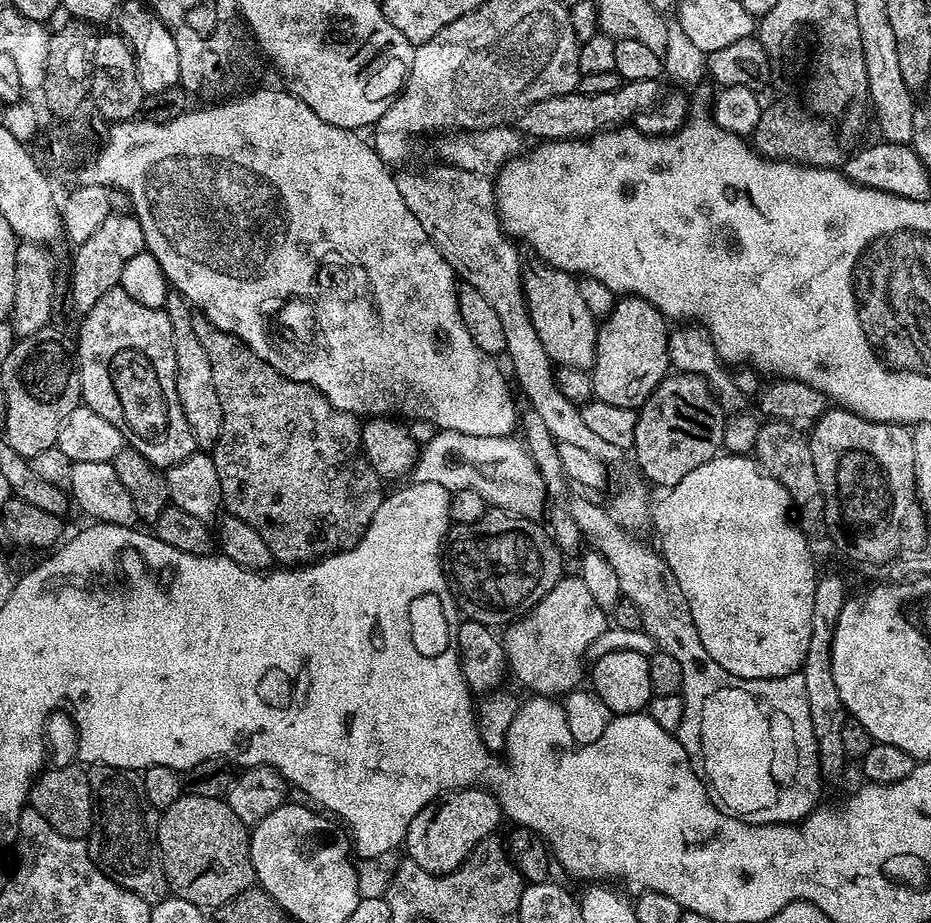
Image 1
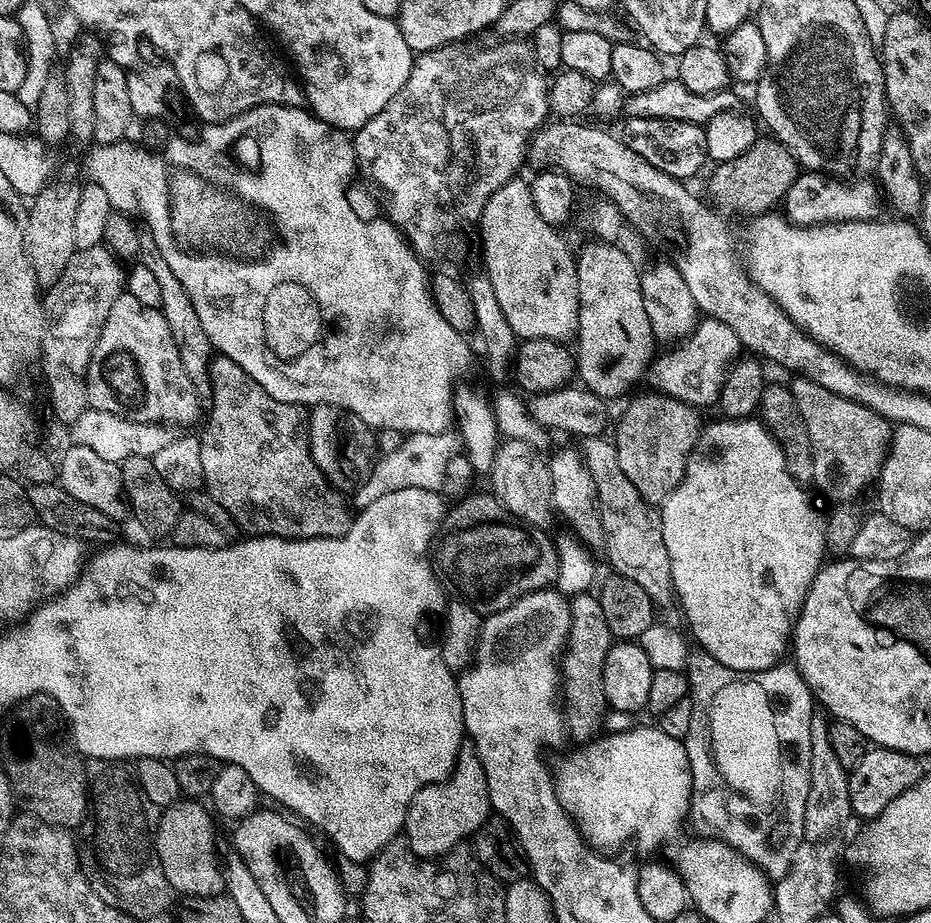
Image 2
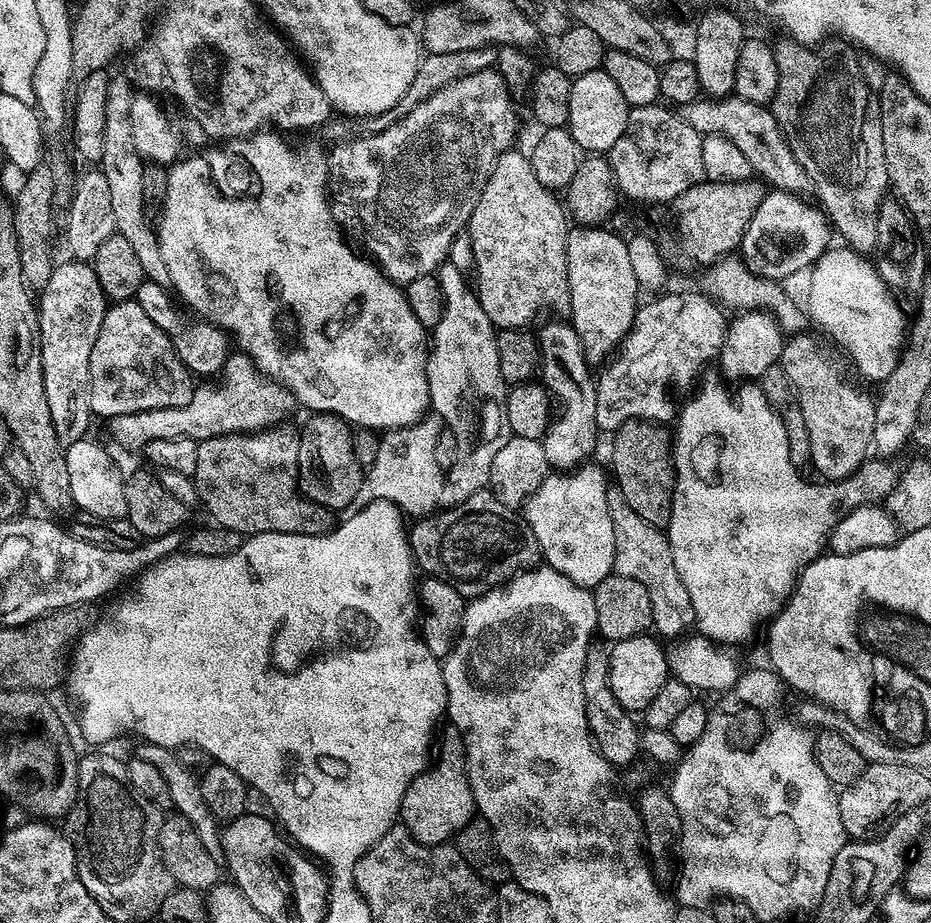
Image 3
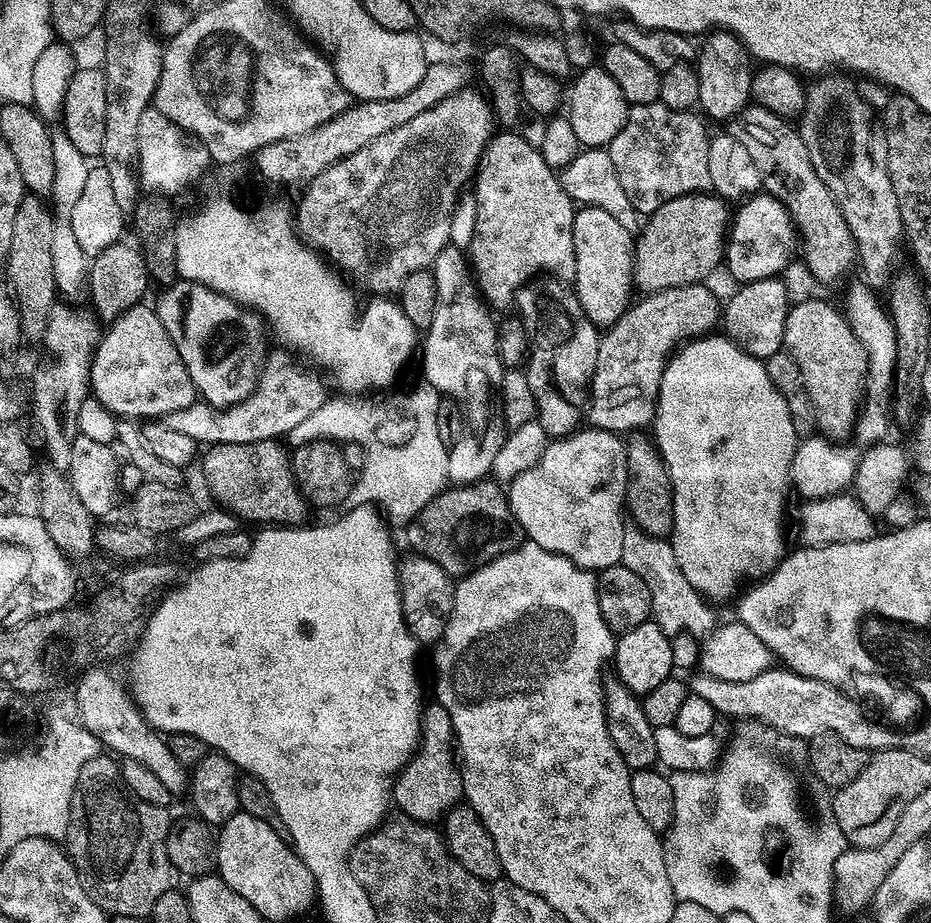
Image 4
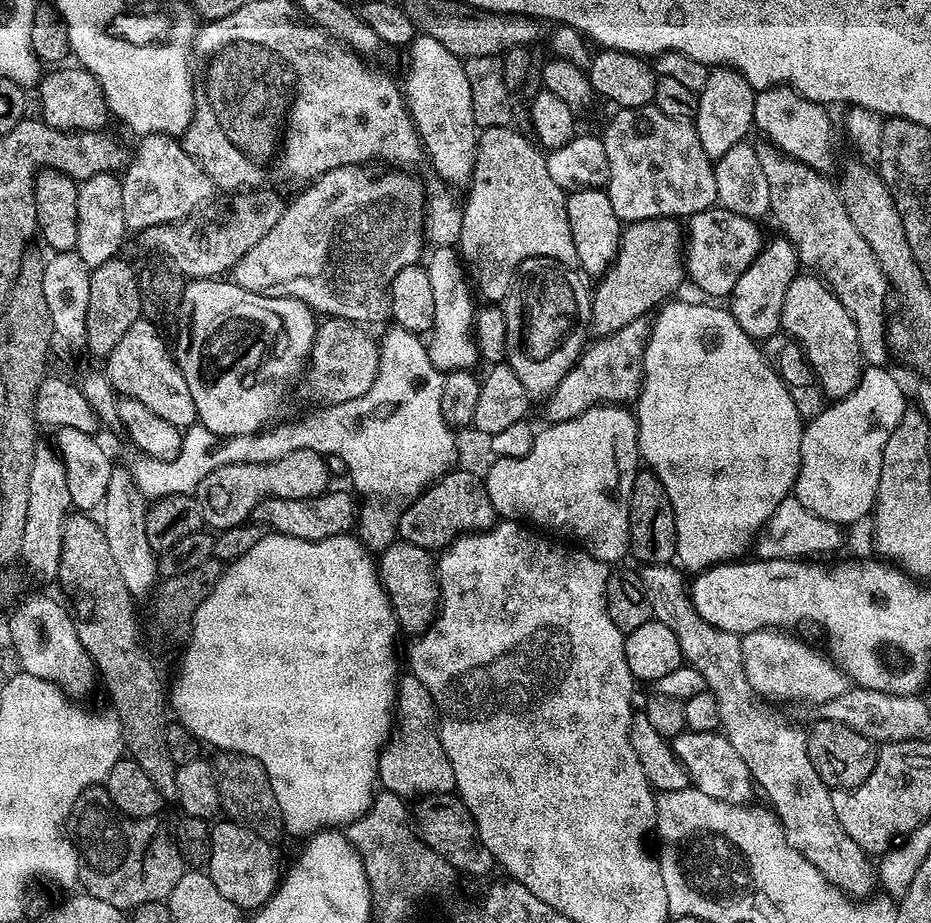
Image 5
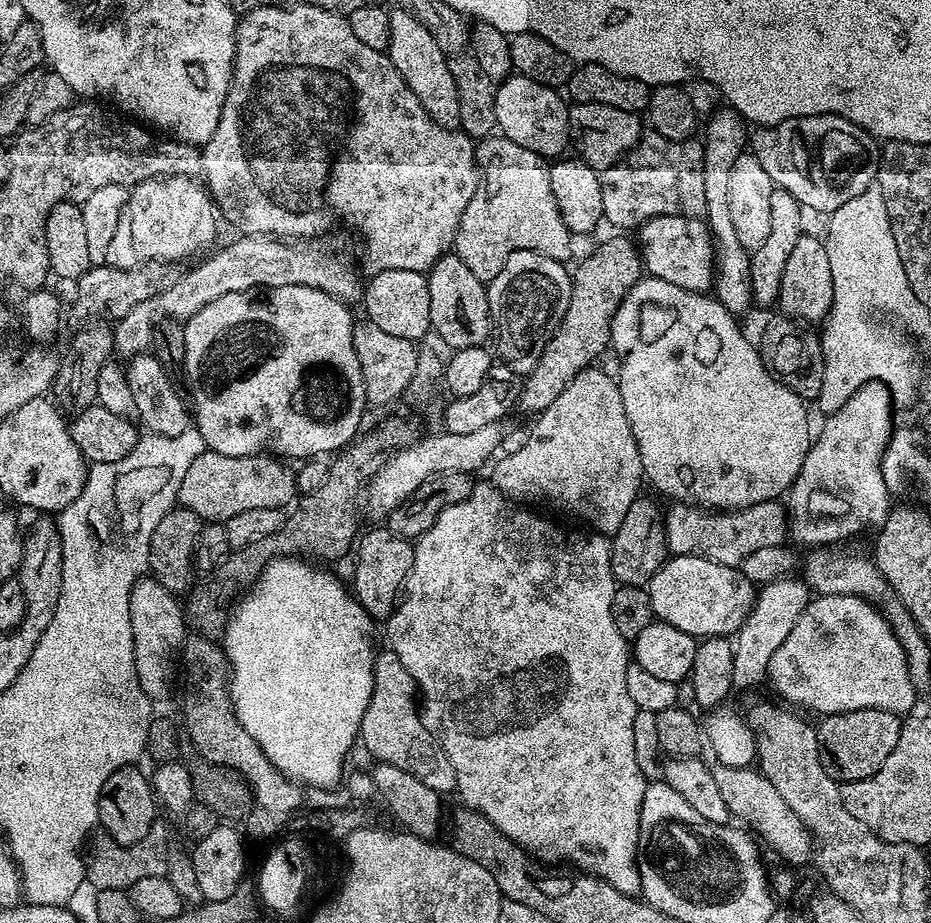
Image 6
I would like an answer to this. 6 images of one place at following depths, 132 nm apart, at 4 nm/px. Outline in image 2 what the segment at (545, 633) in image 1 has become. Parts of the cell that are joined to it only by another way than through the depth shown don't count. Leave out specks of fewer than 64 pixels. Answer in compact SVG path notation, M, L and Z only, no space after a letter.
M581 594L571 597L570 613L572 621L566 637L566 647L562 652L562 719L569 737L580 740L576 742L588 742L602 728L602 717L606 711L602 670L614 639L606 626L602 606L595 595Z

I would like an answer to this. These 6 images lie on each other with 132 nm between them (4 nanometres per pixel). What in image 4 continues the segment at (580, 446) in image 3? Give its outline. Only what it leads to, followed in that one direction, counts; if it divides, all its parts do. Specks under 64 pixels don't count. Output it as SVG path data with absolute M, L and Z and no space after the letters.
M537 274L527 280L516 292L514 308L528 339L526 375L536 403L536 420L547 437L559 438L581 427L601 333L582 310L575 287L552 276L555 275Z

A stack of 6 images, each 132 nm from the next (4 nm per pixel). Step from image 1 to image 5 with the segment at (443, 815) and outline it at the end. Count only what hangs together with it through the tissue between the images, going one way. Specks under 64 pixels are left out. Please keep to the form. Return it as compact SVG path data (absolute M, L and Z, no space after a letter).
M411 674L397 679L394 723L390 739L380 750L376 775L383 791L405 798L452 792L456 787L454 766L450 766L450 758L446 758L446 750L442 750L436 703L430 690L426 690L426 686Z

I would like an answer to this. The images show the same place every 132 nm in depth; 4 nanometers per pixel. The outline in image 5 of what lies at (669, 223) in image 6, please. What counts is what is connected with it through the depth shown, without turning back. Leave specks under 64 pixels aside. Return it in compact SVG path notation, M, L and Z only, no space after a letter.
M719 206L707 208L687 217L688 253L686 251L683 253L682 264L686 269L687 279L693 280L708 295L705 297L731 297L738 278L746 274L746 266L754 262L762 247L760 232L756 227L758 226L755 221L749 221L744 216Z

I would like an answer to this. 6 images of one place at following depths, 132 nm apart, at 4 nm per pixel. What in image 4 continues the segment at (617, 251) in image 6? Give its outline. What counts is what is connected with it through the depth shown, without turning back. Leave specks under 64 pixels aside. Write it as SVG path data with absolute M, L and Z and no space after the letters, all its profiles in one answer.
M693 194L691 196L679 196L674 198L670 202L666 202L662 206L658 206L658 210L654 210L643 221L643 227L640 229L638 235L634 240L634 251L632 253L632 283L637 289L641 288L641 293L651 294L654 292L661 292L667 288L673 288L674 286L686 286L687 284L698 284L707 281L708 275L717 267L718 269L722 264L722 245L726 240L726 229L730 224L730 208L721 197L715 194Z

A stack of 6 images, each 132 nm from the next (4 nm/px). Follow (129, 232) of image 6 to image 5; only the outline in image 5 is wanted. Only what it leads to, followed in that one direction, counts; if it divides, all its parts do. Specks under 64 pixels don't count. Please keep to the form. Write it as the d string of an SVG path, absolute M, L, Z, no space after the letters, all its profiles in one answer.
M153 134L143 137L139 143L136 156L134 152L130 163L123 169L120 182L125 229L137 230L187 221L187 216L195 208L202 207L214 193L211 178L194 158L190 158L190 154L186 154L179 139Z

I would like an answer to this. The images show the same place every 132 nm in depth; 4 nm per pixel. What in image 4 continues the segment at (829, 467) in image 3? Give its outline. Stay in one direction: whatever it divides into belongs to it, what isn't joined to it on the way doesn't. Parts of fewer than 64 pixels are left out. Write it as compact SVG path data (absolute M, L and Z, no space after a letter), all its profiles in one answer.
M800 300L788 309L788 317L784 323L784 348L798 362L798 370L802 370L802 378L806 390L816 407L816 418L819 427L825 433L844 432L853 427L857 415L862 408L867 382L868 355L862 342L854 334L852 325L845 313L840 312L832 304L824 300Z

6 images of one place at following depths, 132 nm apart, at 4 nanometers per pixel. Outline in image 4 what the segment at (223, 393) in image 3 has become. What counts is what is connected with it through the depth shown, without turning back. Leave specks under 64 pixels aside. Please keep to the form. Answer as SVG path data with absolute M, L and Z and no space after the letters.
M276 352L268 360L264 377L259 377L256 391L243 403L225 409L197 402L186 410L175 412L170 422L174 430L182 430L182 434L194 438L200 446L276 440L287 437L288 432L298 426L298 422L305 420L309 414L314 414L314 410L318 410L318 406L322 406L329 398L330 392L324 389L323 382L310 369L303 368Z

